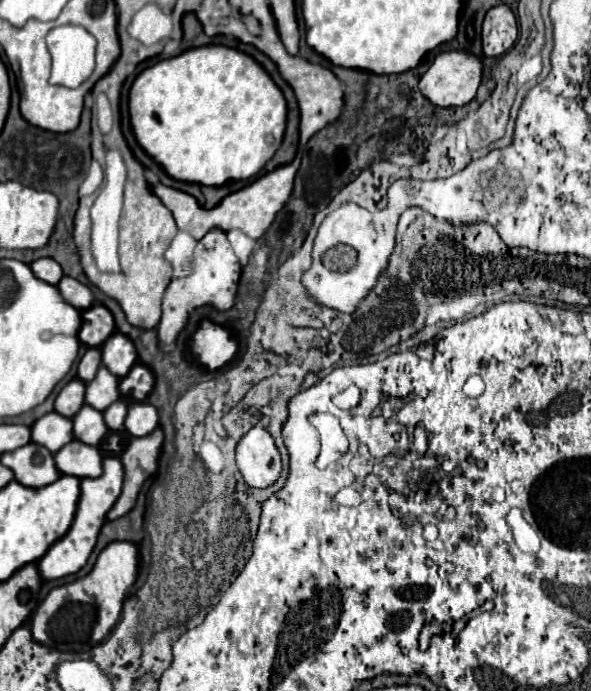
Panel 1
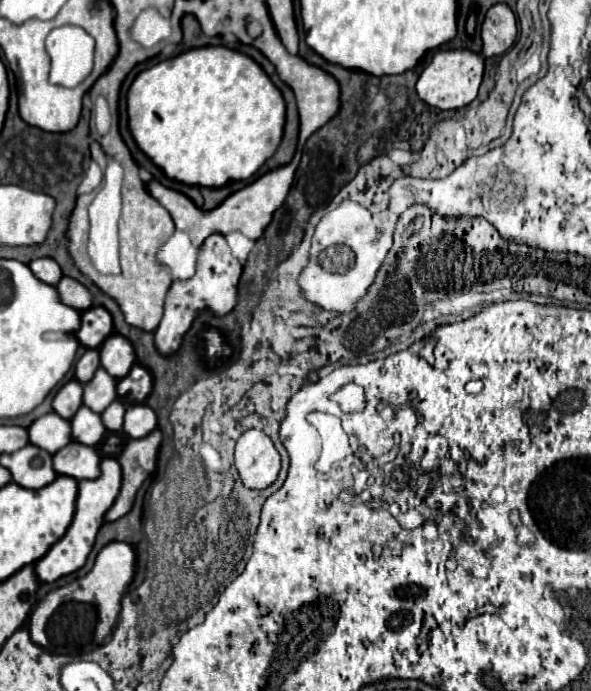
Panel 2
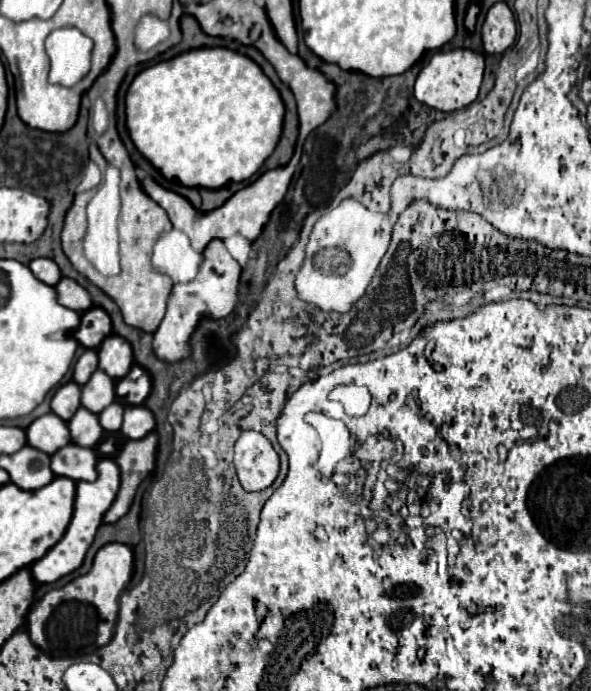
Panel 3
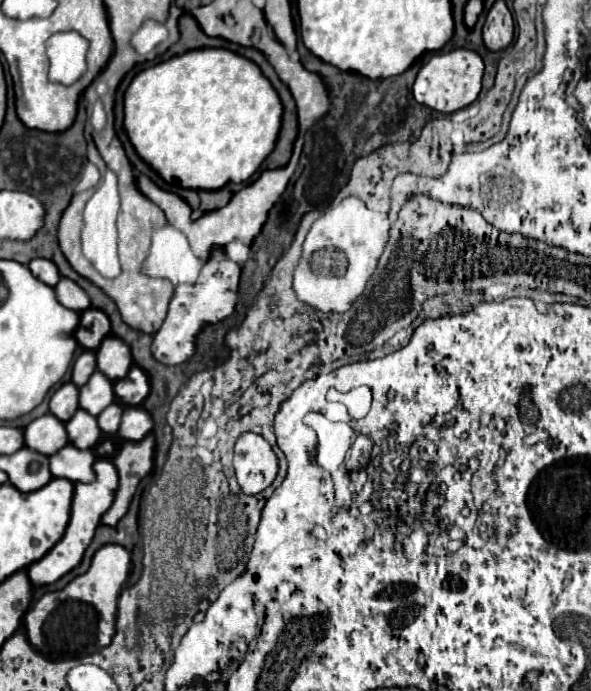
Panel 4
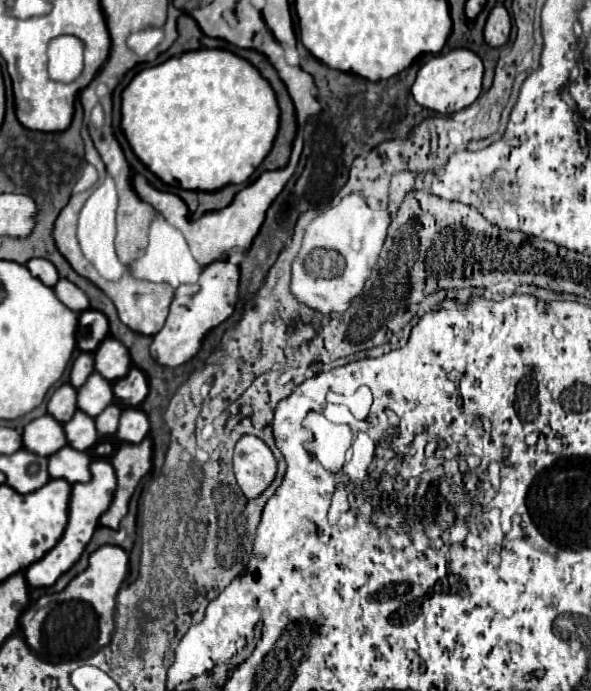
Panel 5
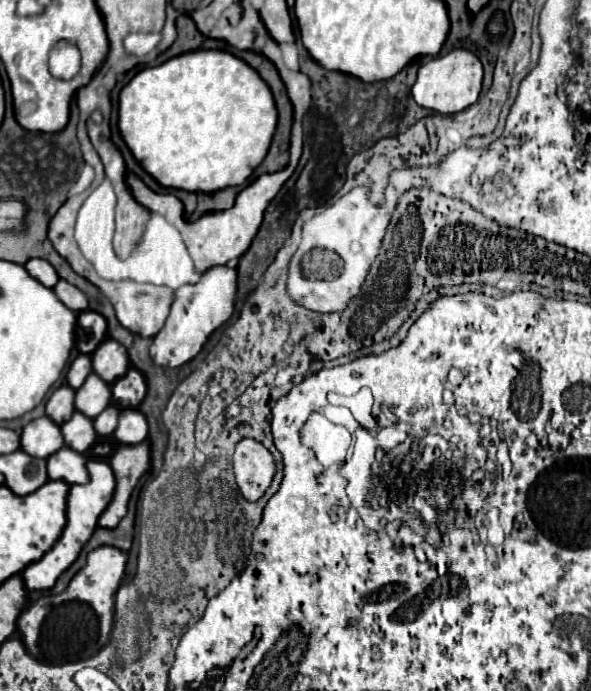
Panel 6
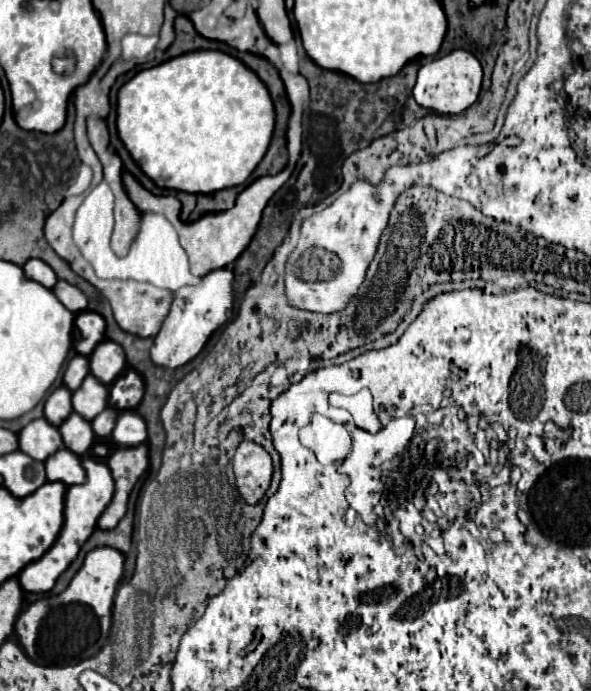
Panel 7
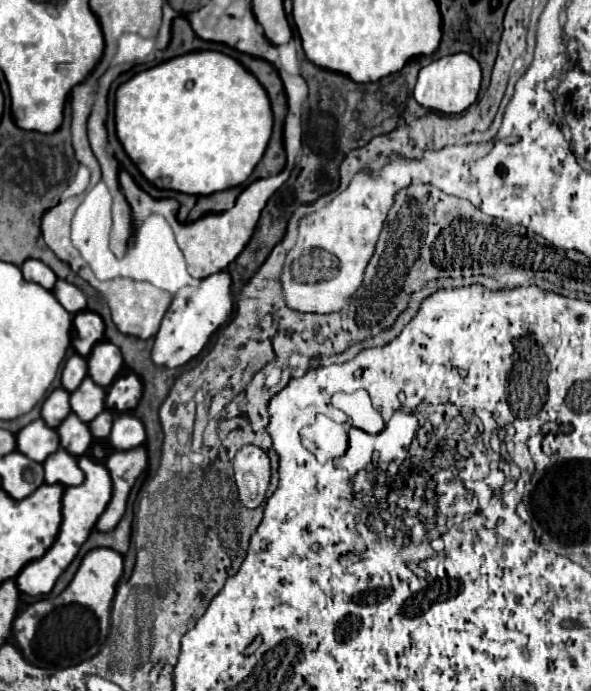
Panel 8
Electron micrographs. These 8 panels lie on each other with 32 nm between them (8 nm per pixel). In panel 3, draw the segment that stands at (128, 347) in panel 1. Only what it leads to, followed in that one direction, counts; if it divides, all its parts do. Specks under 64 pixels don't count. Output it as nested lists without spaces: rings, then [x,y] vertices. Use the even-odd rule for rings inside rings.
[[[110,334],[100,344],[98,358],[100,358],[100,368],[114,380],[124,378],[134,364],[132,346],[122,336],[116,336],[116,334]]]

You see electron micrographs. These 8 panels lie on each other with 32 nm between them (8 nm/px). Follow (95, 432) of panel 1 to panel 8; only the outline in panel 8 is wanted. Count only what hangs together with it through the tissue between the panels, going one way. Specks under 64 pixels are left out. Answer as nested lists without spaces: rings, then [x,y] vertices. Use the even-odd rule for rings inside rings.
[[[74,412],[68,414],[68,418],[56,428],[60,434],[60,444],[74,456],[82,456],[90,444],[92,444],[92,432],[86,422],[82,422]]]

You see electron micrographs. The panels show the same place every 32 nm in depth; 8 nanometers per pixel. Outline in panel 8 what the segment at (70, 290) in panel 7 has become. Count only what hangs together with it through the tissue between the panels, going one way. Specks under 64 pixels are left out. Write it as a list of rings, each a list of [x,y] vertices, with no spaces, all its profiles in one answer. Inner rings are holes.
[[[58,280],[58,282],[56,282],[56,288],[54,288],[52,292],[54,292],[56,300],[58,300],[68,312],[78,314],[78,312],[86,310],[86,296],[84,296],[74,284],[70,284],[70,282],[66,282],[66,280]]]

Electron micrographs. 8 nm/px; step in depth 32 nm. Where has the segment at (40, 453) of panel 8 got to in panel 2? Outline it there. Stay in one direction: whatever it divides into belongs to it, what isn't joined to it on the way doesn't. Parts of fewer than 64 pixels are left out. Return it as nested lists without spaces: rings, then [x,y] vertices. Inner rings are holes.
[[[50,412],[50,414],[40,416],[28,428],[28,432],[30,432],[30,442],[34,446],[40,446],[40,448],[48,450],[50,454],[58,452],[60,448],[64,448],[66,444],[72,442],[72,426],[70,426],[70,420],[64,420],[56,412]]]

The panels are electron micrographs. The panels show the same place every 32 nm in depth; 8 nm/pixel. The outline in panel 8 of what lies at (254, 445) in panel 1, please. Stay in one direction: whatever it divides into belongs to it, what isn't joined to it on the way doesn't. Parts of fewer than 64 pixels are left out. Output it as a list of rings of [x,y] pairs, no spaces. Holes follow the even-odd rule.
[[[252,444],[242,446],[234,458],[234,478],[240,502],[246,508],[256,508],[264,500],[270,484],[268,454]]]

